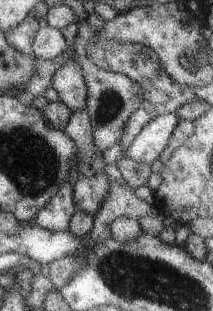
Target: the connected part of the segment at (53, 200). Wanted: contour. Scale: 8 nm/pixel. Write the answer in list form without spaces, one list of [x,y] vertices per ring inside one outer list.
[[[64,182],[56,193],[38,211],[32,223],[46,231],[63,232],[74,215],[75,203],[68,182]]]

